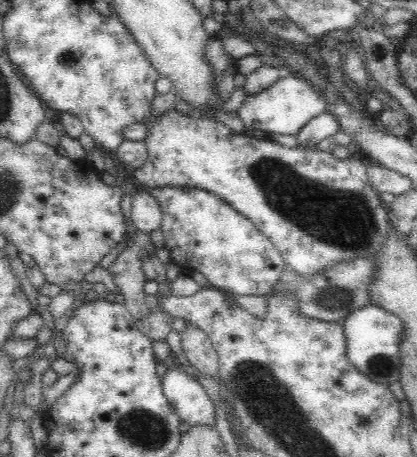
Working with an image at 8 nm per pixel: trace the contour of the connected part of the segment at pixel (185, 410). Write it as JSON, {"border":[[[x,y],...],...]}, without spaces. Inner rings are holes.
{"border":[[[169,364],[161,377],[161,389],[180,421],[189,425],[214,425],[215,411],[211,398],[191,375],[176,364]]]}

